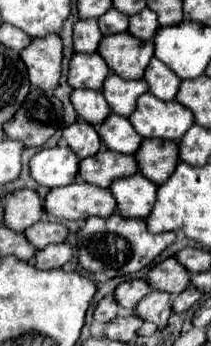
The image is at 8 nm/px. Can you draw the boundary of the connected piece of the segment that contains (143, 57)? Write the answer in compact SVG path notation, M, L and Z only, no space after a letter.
M128 32L104 36L98 48L98 54L104 58L108 68L124 80L140 80L152 58L152 52L152 42L138 40Z

